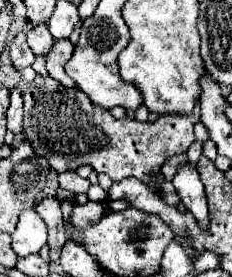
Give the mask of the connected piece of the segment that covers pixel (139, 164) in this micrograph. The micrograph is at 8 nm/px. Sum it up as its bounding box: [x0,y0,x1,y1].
[23,75,199,185]

